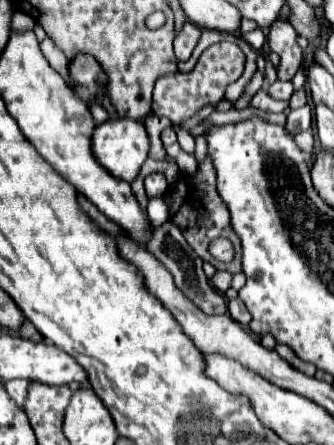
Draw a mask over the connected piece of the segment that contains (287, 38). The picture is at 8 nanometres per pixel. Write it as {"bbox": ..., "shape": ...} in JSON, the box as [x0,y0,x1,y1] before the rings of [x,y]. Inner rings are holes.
{"bbox":[269,20,301,80],"shape":[[[275,20],[269,30],[269,48],[281,56],[279,80],[291,80],[301,66],[301,48],[297,44],[297,32],[287,20]]]}

